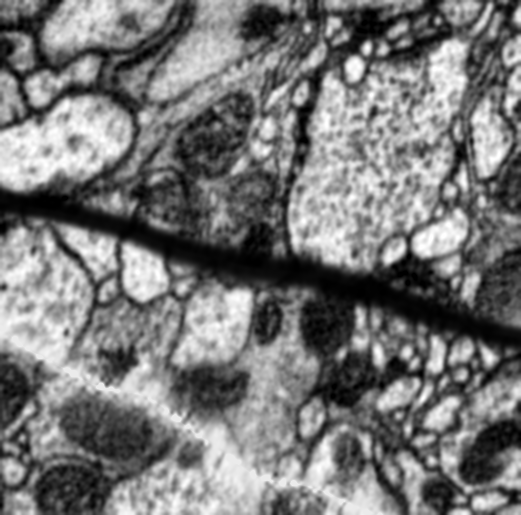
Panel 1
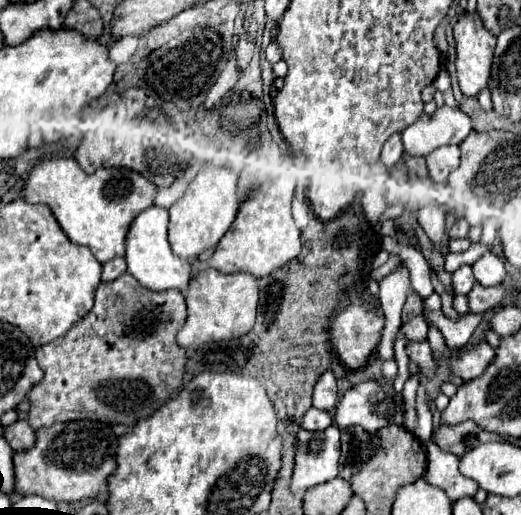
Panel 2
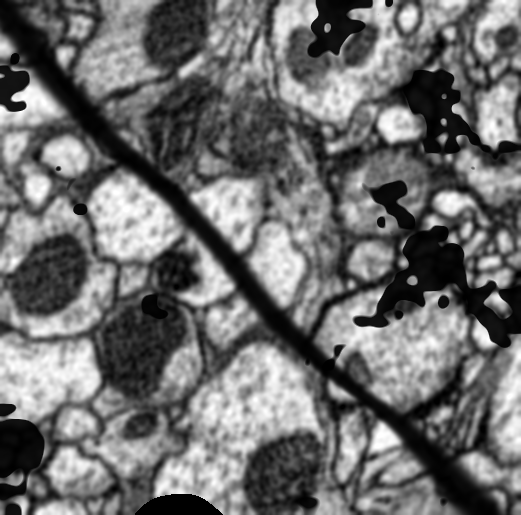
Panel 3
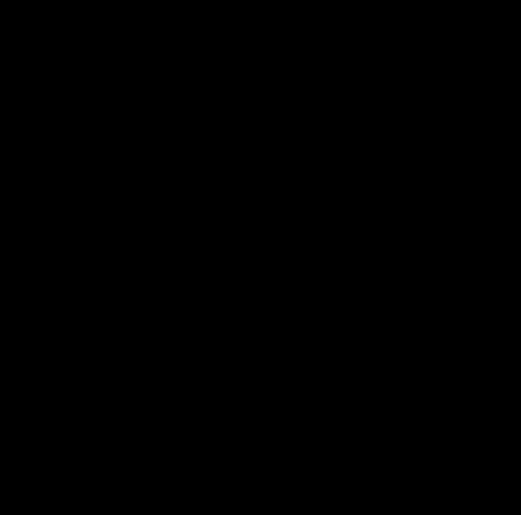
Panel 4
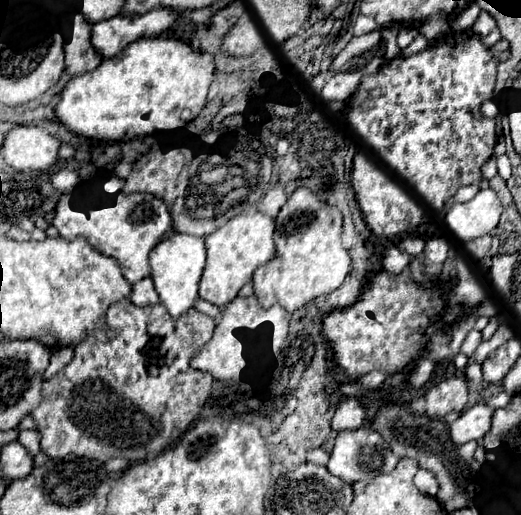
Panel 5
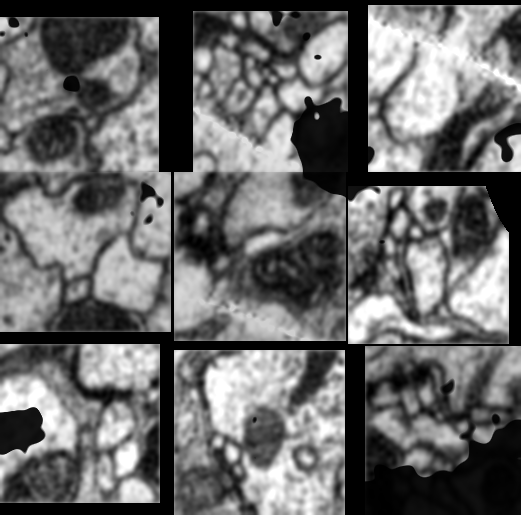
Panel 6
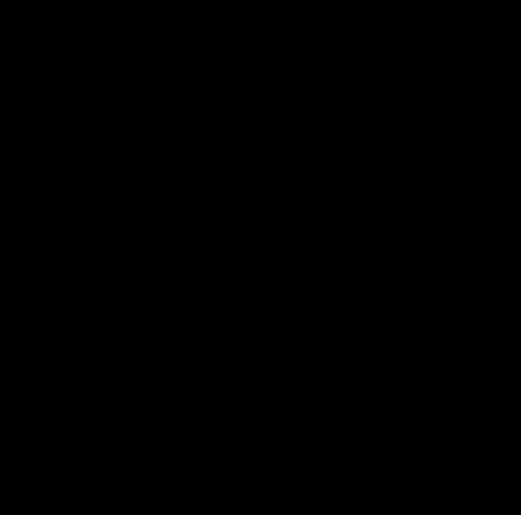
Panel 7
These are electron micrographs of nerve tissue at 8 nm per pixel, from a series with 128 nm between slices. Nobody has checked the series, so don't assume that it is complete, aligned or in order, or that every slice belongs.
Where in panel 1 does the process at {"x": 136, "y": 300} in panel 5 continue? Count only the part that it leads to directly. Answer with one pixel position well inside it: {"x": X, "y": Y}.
{"x": 108, "y": 291}

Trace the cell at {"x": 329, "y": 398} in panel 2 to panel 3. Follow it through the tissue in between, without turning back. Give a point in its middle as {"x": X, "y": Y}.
{"x": 352, "y": 436}

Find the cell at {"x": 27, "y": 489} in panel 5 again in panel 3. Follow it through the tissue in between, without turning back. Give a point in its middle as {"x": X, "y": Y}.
{"x": 135, "y": 442}

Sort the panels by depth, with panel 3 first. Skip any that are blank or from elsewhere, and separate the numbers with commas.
3, 6, 2, 1, 5

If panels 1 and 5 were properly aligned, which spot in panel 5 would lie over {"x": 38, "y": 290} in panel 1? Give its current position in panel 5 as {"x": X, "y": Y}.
{"x": 80, "y": 288}

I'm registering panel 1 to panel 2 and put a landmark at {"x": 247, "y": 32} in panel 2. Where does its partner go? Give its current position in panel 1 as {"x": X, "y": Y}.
{"x": 266, "y": 115}

